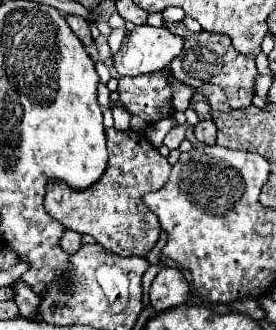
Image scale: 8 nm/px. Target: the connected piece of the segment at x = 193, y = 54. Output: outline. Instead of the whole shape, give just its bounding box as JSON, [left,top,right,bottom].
[164,22,258,110]

